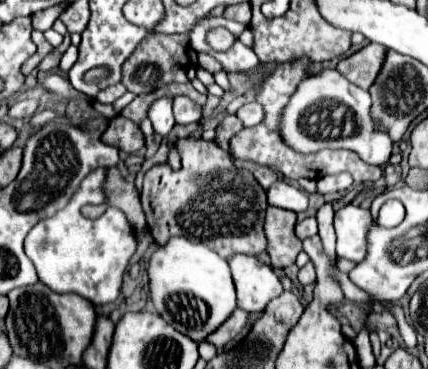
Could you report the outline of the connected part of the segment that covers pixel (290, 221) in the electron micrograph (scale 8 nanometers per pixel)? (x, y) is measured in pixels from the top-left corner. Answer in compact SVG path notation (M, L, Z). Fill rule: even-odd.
M270 206L266 212L266 238L268 238L268 256L272 260L272 268L280 270L296 262L296 256L302 250L302 242L294 234L296 214L284 208Z

